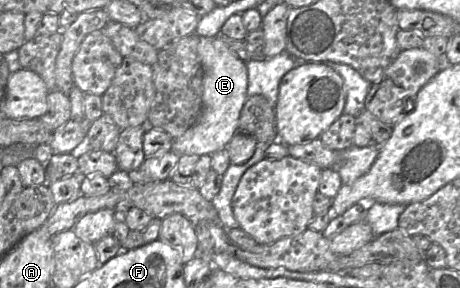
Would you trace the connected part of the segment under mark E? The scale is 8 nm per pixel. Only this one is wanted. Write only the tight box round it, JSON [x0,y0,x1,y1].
[172,37,247,155]

